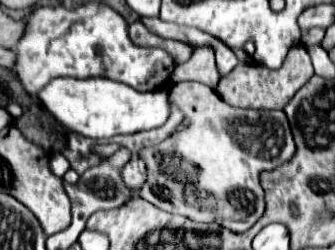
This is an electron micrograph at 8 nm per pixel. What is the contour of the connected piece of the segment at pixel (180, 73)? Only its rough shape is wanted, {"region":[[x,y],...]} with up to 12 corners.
{"region":[[199,48],[179,64],[173,82],[197,80],[217,90],[219,70],[215,56]]}

